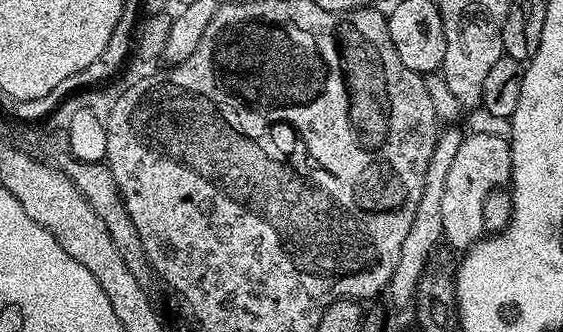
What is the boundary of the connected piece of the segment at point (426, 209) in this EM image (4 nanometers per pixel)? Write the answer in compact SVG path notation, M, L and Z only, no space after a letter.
M449 126L438 135L435 150L431 154L431 162L427 166L425 193L419 200L419 210L415 210L415 222L411 222L411 230L407 230L407 238L403 238L403 246L399 249L399 263L391 274L391 282L387 289L387 297L397 308L405 308L414 303L419 286L419 278L430 265L431 255L443 240L443 185L447 183L447 174L451 171L451 162L459 151L463 132L457 126Z

